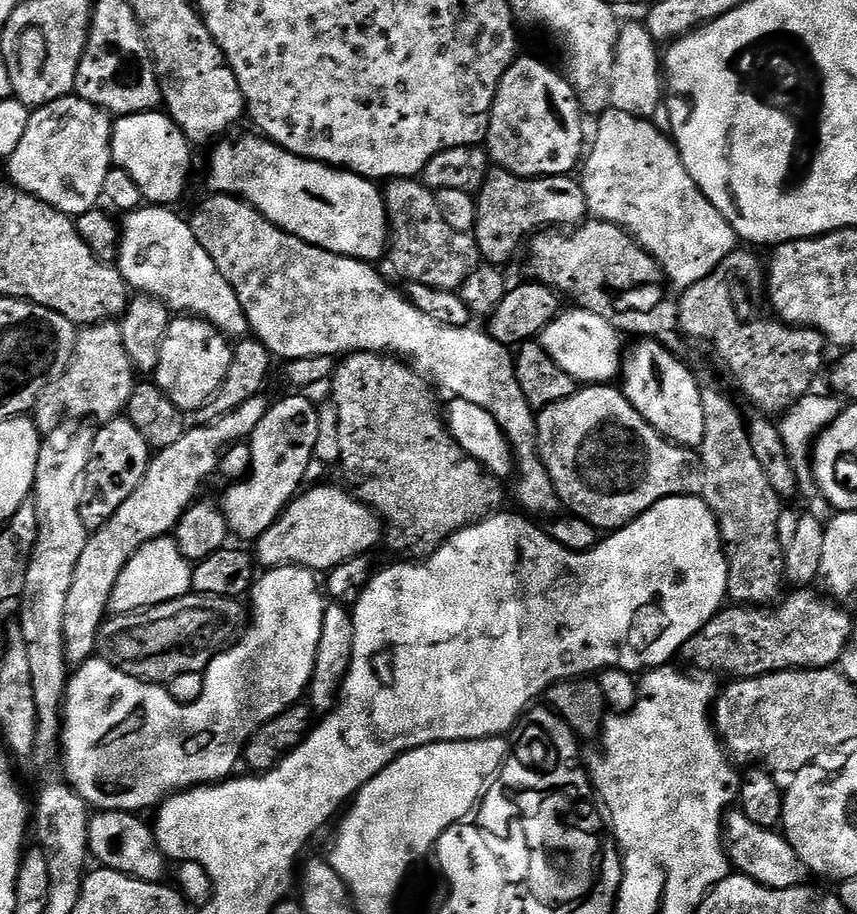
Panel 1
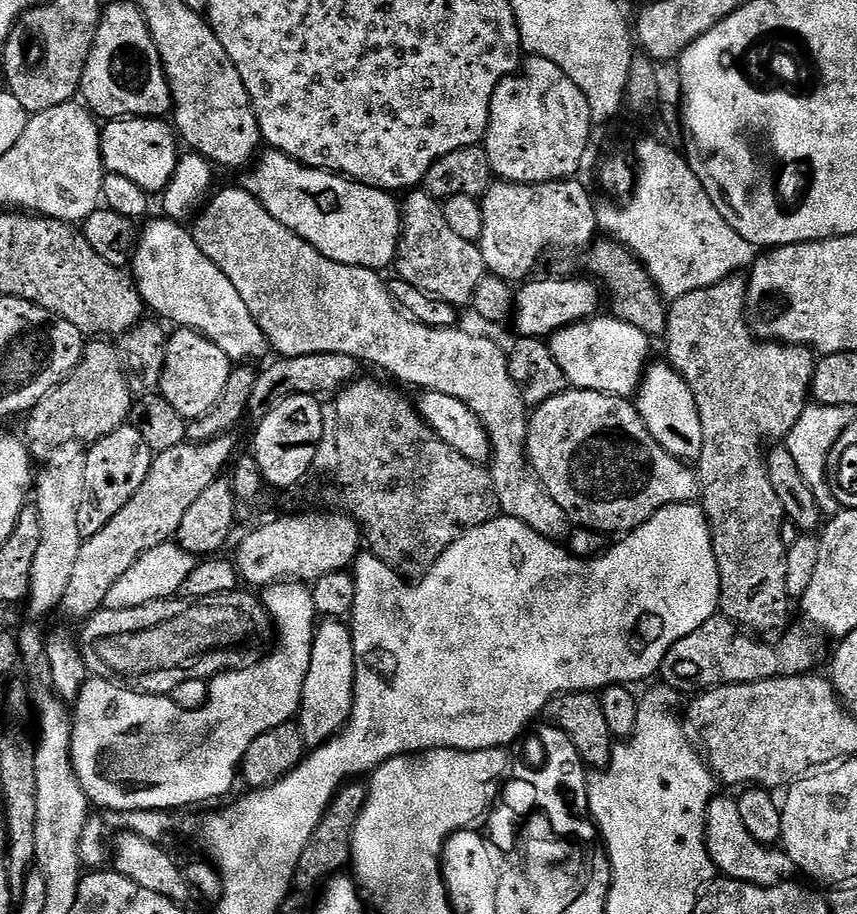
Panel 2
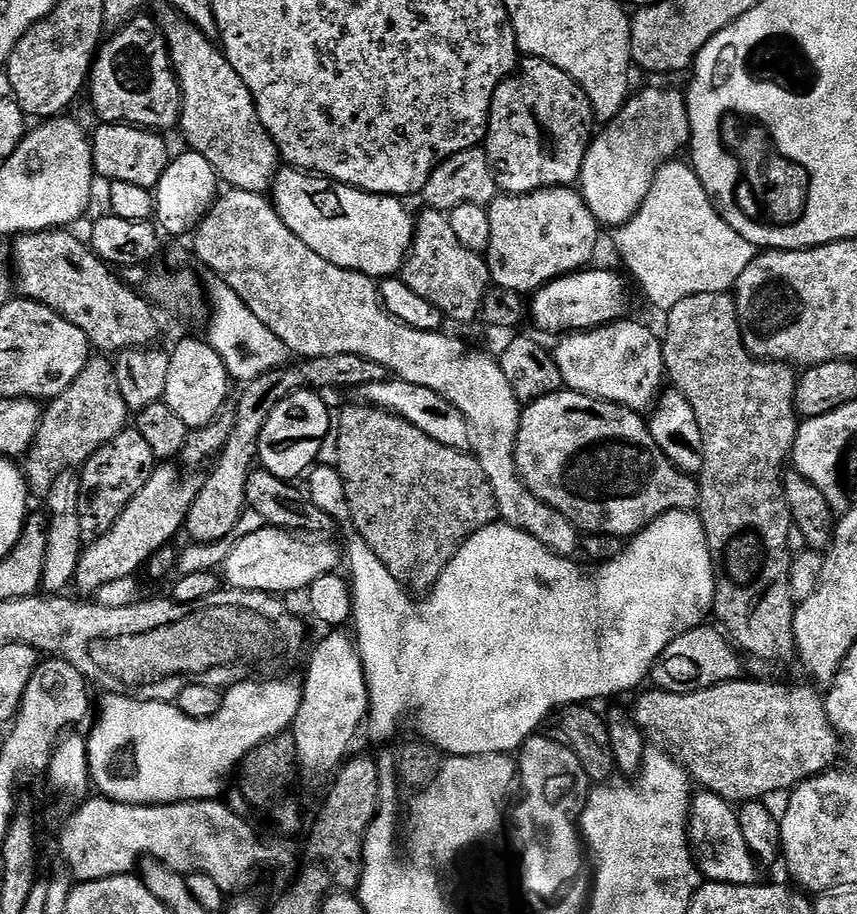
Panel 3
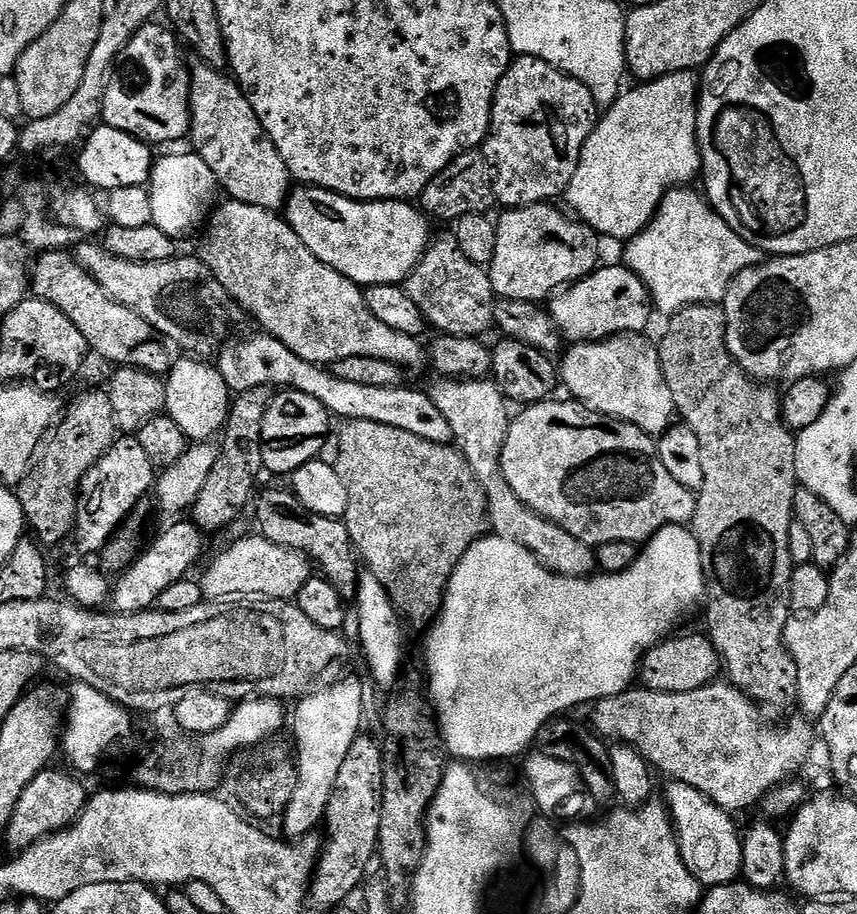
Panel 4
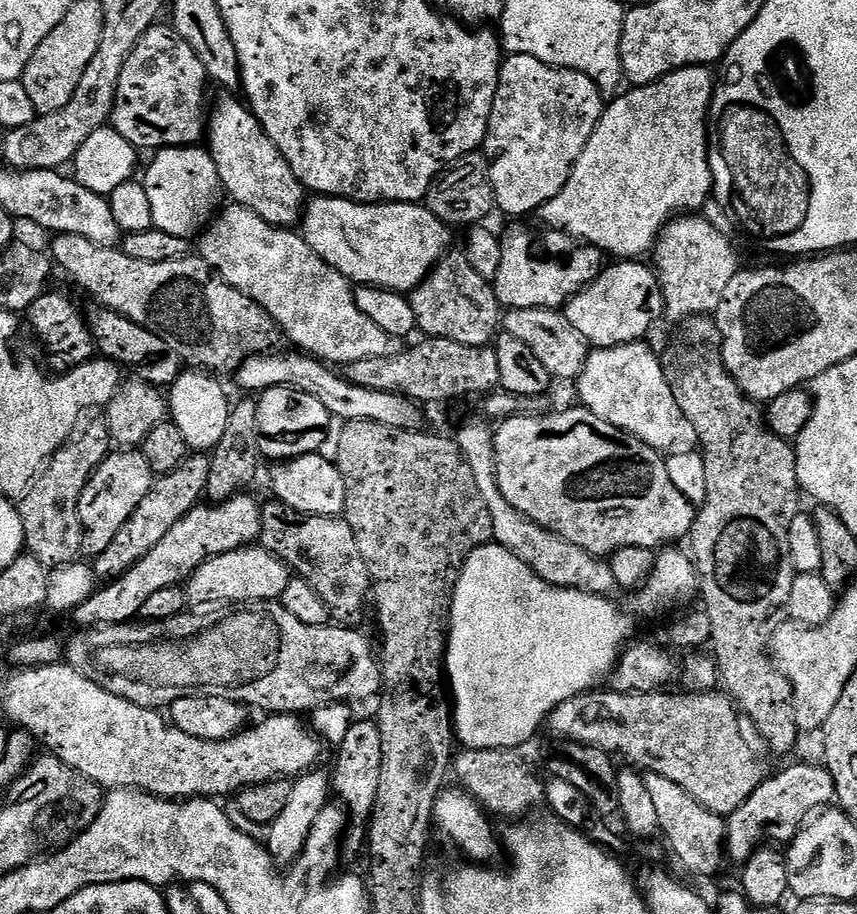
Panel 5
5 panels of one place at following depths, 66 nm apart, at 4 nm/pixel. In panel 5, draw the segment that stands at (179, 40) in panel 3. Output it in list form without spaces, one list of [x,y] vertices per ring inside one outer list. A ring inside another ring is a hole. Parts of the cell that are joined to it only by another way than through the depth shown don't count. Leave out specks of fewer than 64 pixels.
[[[232,94],[221,96],[224,97],[213,108],[211,105],[206,120],[206,151],[214,158],[214,166],[218,166],[223,191],[275,228],[291,229],[299,225],[306,207],[304,185],[297,180],[294,170],[290,170],[290,162],[282,158],[278,146],[270,142],[247,103],[243,99],[235,100]]]

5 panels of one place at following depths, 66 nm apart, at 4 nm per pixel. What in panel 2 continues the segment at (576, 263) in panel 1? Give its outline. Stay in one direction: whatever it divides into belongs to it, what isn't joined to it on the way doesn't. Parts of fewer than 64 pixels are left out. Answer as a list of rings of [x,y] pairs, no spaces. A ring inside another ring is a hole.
[[[611,238],[603,239],[597,239],[591,245],[593,248],[588,256],[588,264],[592,267],[591,275],[599,281],[603,291],[612,295],[611,315],[630,326],[638,326],[638,330],[642,330],[650,338],[663,337],[668,327],[668,309],[656,283],[648,277],[644,265],[624,245]]]

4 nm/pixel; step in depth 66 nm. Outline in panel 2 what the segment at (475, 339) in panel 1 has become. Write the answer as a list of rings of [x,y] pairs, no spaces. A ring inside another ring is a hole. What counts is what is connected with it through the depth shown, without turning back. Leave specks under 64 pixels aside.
[[[243,187],[224,188],[214,196],[203,205],[202,211],[195,217],[196,225],[191,225],[190,231],[198,250],[202,250],[202,254],[206,254],[206,258],[210,258],[210,262],[214,262],[214,266],[218,266],[218,270],[222,270],[222,274],[230,278],[234,290],[242,294],[246,310],[250,310],[254,322],[258,322],[273,353],[276,352],[281,357],[350,354],[365,365],[373,364],[374,367],[389,372],[393,381],[401,380],[396,381],[401,385],[413,384],[416,390],[450,394],[450,398],[466,402],[466,406],[470,406],[470,410],[488,432],[488,441],[492,447],[492,489],[499,511],[530,526],[530,530],[542,534],[547,540],[560,542],[569,535],[568,515],[564,513],[562,506],[558,506],[558,502],[554,502],[554,498],[550,498],[550,494],[546,494],[546,490],[528,467],[526,438],[529,413],[519,390],[510,378],[508,358],[502,348],[500,352],[494,341],[487,340],[484,336],[460,332],[459,327],[431,328],[405,316],[393,302],[385,281],[380,281],[373,269],[346,266],[326,258],[318,250],[314,250],[314,246],[298,238],[298,234],[282,226],[282,222],[275,220],[258,203],[256,197],[244,191]]]

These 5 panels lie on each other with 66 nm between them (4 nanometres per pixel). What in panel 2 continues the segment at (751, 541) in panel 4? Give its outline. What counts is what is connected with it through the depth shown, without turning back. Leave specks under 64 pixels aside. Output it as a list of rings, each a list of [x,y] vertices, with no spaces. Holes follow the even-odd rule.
[[[733,274],[714,286],[682,294],[682,298],[671,301],[667,305],[666,360],[686,382],[690,394],[694,394],[698,418],[702,422],[704,441],[698,461],[700,500],[712,531],[714,558],[718,562],[719,611],[741,629],[756,633],[772,632],[780,627],[783,629],[789,623],[790,597],[786,590],[788,548],[782,544],[782,526],[786,517],[782,502],[778,502],[778,494],[774,494],[774,486],[770,486],[766,445],[783,441],[790,430],[794,430],[798,418],[809,403],[809,388],[818,360],[812,349],[803,344],[761,342],[755,339],[748,330],[744,311],[744,296],[747,292],[745,277]]]

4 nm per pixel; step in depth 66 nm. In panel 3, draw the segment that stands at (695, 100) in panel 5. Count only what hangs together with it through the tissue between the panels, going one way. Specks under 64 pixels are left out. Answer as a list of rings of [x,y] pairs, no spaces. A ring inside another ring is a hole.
[[[648,88],[631,97],[609,124],[591,137],[582,162],[578,191],[601,226],[621,228],[642,206],[656,171],[665,162],[677,159],[680,148],[689,147],[692,135],[688,102],[683,91]]]

